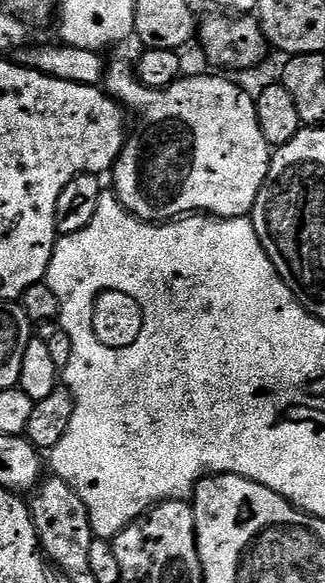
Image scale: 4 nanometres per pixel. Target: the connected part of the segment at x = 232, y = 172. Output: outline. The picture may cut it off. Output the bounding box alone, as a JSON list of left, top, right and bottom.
[104,61,272,223]

